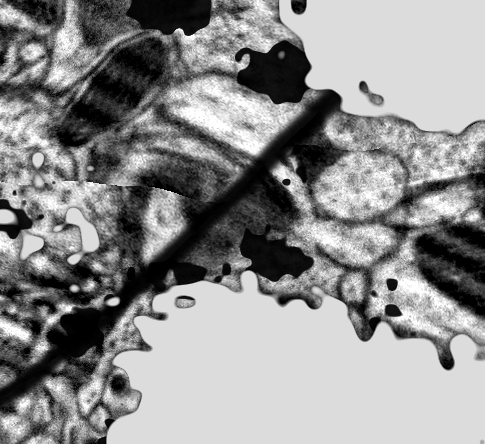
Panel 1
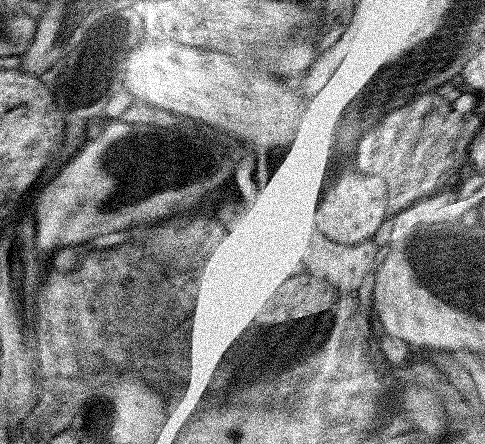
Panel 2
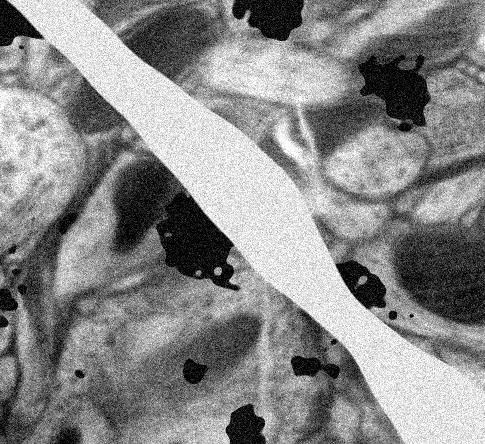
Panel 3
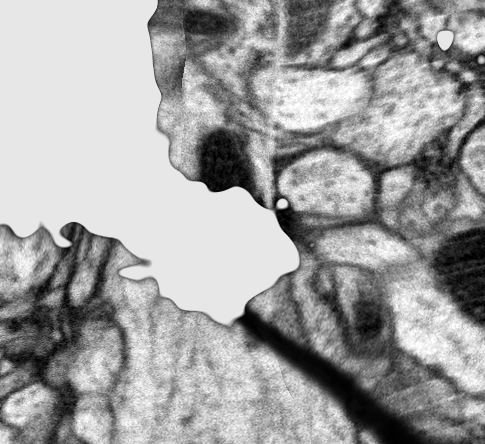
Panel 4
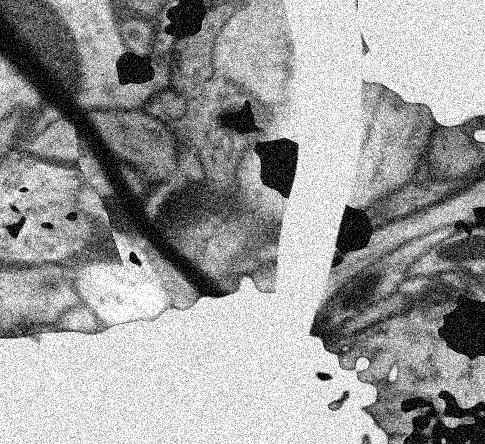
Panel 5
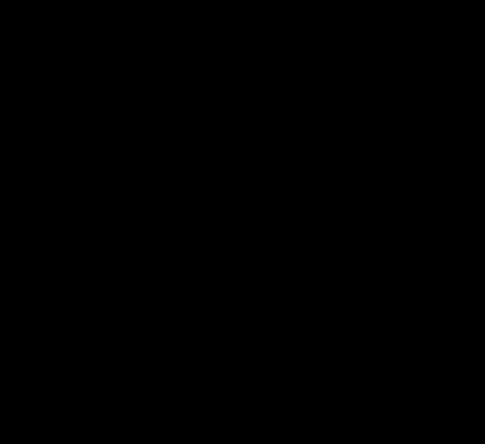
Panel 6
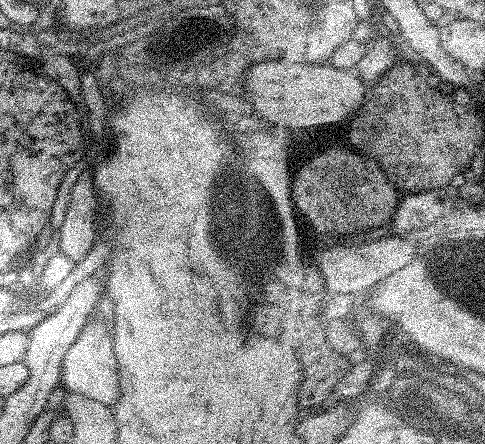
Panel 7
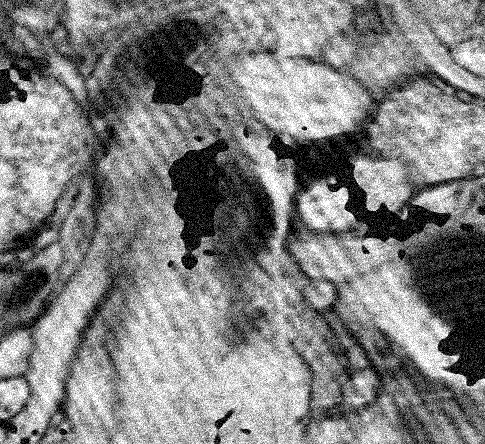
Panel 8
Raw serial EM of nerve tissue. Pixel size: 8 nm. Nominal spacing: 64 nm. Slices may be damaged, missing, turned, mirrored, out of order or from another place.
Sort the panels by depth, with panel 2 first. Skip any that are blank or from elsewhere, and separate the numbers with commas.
2, 3, 1, 5, 8, 7, 4

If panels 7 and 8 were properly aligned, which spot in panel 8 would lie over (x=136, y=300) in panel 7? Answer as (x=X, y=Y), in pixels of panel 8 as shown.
(x=139, y=310)

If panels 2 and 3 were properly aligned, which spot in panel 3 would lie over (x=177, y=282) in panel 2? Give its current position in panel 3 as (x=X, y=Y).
(x=196, y=308)

